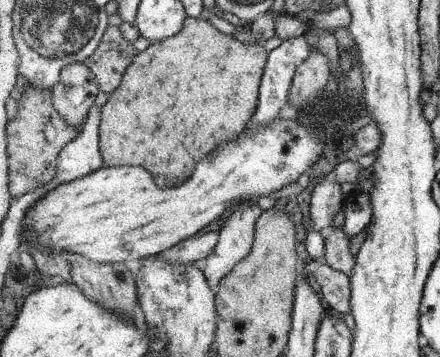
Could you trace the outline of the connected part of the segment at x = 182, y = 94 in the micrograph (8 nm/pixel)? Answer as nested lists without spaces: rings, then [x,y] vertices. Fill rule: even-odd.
[[[187,16],[182,29],[175,35],[162,41],[150,44],[146,50],[138,53],[134,61],[126,68],[122,81],[116,91],[111,93],[109,101],[103,106],[103,122],[101,125],[101,150],[108,168],[118,166],[140,166],[152,173],[155,184],[159,188],[176,188],[182,186],[184,181],[190,180],[194,165],[202,159],[208,159],[220,143],[231,144],[245,131],[255,113],[259,99],[259,87],[262,85],[263,71],[266,69],[267,58],[270,56],[266,49],[259,44],[248,44],[239,41],[231,35],[220,32],[203,17],[193,18]]]

